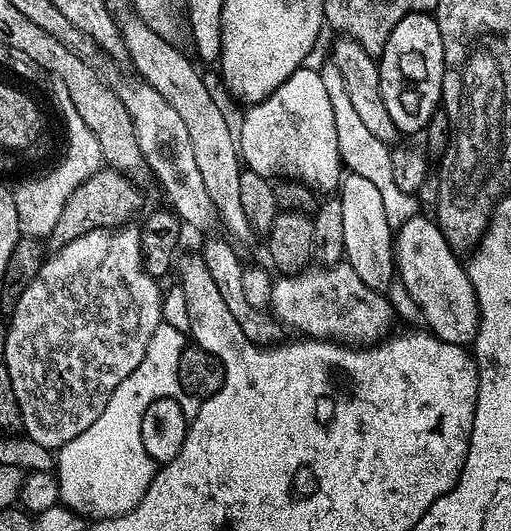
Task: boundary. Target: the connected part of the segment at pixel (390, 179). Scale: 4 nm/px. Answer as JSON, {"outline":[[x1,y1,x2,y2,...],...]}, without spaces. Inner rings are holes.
{"outline":[[329,60,323,66,320,65,319,71,323,78,324,86,327,87,328,97,331,99,331,114,335,114,335,138,339,142,342,165,350,173,367,178,379,190,380,197,383,198,383,204,389,204,387,222,401,220,401,216,405,216,405,212,417,215,413,210,414,197,395,186,392,162,393,152,390,145,379,142,379,138,375,138,375,134,371,134,371,130,367,130,366,124,359,118,359,114,355,111,351,102,351,96,348,93,337,62]]}

